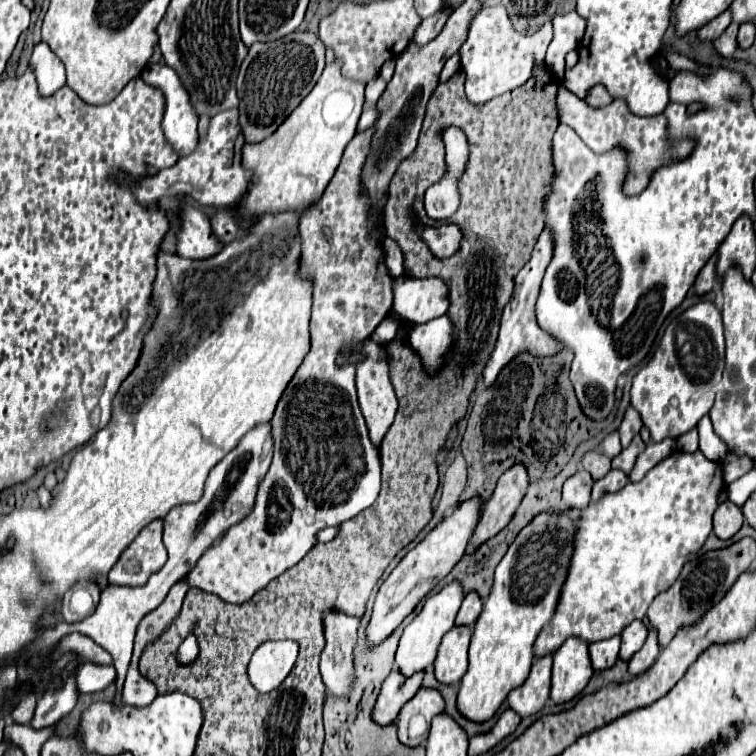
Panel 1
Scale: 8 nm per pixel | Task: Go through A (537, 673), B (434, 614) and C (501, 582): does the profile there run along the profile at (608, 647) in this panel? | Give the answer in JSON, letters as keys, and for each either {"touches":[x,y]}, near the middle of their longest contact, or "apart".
{"A":"apart","B":"apart","C":"apart"}

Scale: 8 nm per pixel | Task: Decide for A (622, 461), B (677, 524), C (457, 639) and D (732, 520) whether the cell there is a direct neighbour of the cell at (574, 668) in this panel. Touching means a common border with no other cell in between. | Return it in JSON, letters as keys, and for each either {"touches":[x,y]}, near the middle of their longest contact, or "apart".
{"A":"apart","B":{"touches":[569,639]},"C":"apart","D":"apart"}

